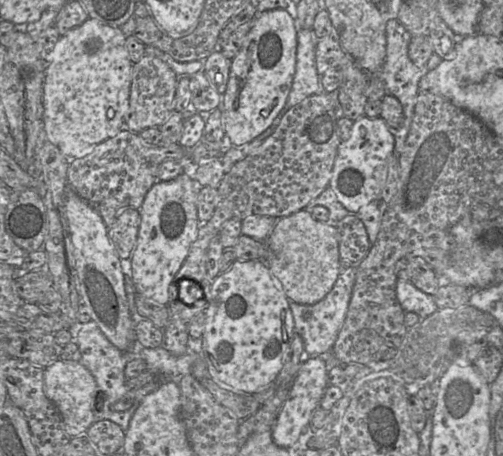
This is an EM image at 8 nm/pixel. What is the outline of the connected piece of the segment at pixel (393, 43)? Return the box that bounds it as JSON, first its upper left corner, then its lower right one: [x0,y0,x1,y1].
[377,18,428,159]

